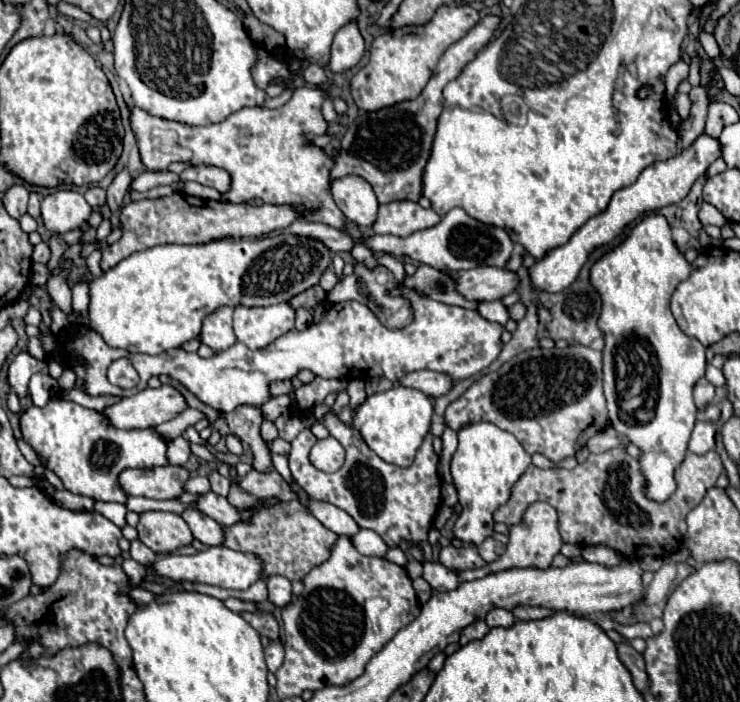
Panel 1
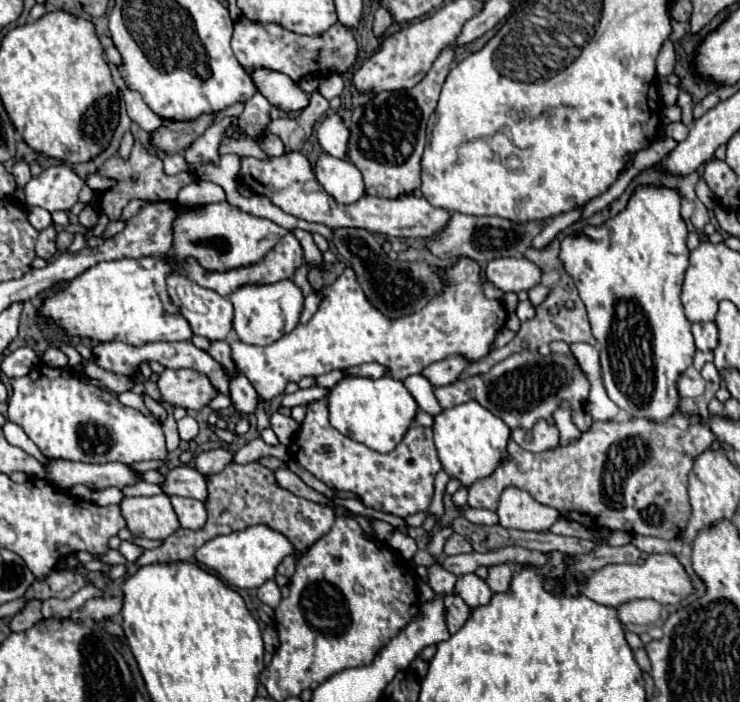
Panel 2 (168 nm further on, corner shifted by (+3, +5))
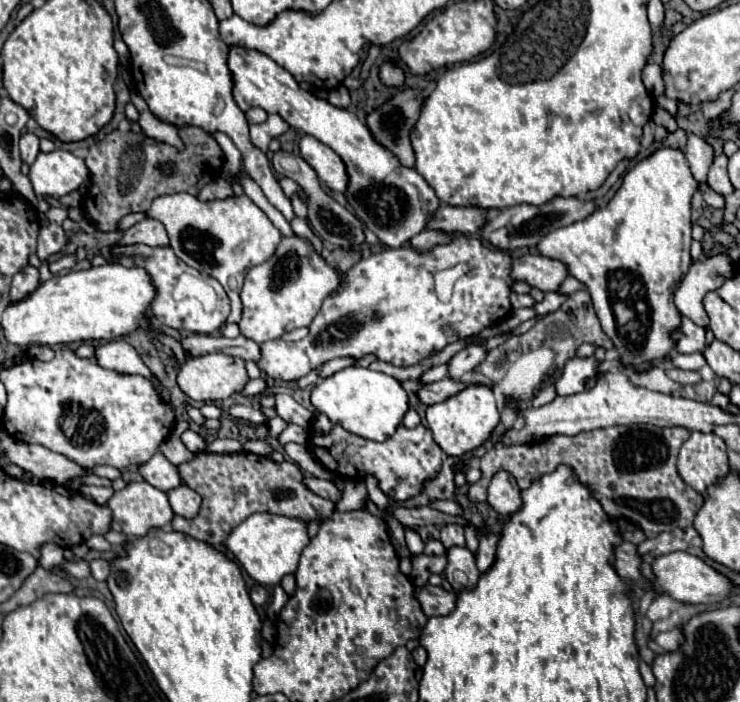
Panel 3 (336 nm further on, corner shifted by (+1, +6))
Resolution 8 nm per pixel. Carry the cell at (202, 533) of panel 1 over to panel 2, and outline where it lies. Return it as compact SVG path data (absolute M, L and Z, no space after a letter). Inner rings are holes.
M171 497L173 509L179 517L181 527L185 529L201 529L201 525L205 525L205 517L207 517L207 509L201 501L197 499L187 499L187 497Z

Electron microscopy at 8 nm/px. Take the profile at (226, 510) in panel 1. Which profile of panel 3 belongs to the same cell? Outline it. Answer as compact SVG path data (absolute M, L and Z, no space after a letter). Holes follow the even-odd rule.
M157 452L155 456L151 456L151 460L143 462L139 466L139 474L151 486L155 486L155 488L159 488L163 492L169 492L169 490L173 490L173 488L177 488L177 486L183 484L177 468L161 452Z

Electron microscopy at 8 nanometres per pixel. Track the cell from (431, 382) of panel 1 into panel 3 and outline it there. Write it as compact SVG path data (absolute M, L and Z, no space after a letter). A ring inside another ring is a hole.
M469 344L465 346L459 354L455 354L449 360L449 374L451 378L459 380L465 372L475 370L487 356L487 346L485 344Z

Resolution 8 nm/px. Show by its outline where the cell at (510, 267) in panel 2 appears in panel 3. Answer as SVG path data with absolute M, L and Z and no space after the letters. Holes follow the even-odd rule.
M525 254L513 260L511 276L515 280L523 280L533 288L543 292L559 290L561 282L567 278L567 266L559 260L551 260L541 254Z

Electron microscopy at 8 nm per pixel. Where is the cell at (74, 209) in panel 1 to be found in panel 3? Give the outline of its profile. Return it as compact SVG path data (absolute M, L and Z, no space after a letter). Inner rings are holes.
M53 150L39 152L37 160L31 164L29 178L37 196L49 194L61 198L87 182L89 172L83 158L77 158L67 150Z

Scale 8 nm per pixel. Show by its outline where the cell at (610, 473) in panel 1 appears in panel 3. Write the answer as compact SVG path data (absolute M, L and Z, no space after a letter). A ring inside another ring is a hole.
M629 424L581 432L577 436L549 436L521 446L495 444L481 458L483 478L471 484L469 498L473 502L485 502L489 480L499 470L513 474L519 488L529 488L531 482L541 474L553 472L559 464L567 464L573 468L577 478L591 488L593 496L601 502L611 518L633 520L647 538L655 538L657 534L675 530L679 526L693 526L695 514L703 504L703 496L685 484L677 474L677 454L687 438L687 428Z

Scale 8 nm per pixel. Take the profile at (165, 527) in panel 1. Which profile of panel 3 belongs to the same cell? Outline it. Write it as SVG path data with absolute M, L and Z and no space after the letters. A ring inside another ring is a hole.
M127 482L123 490L117 490L107 508L113 512L127 536L145 536L149 528L165 528L173 520L167 494L147 482Z

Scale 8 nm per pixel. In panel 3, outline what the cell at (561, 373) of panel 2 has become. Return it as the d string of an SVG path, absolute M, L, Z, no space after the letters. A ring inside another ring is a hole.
M443 378L439 382L431 382L431 384L423 384L417 392L417 398L423 402L423 404L437 404L437 402L443 402L447 400L449 396L457 394L459 390L463 390L467 384L463 382L455 382L453 378Z

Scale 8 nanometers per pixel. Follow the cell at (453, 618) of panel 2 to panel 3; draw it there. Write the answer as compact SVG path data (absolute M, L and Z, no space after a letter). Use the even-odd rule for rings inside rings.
M431 584L415 586L413 594L427 618L447 616L455 608L455 594L443 590L441 586L431 586Z

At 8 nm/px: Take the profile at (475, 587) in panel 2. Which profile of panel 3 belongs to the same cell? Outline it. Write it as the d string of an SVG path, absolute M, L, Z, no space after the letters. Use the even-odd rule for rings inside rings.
M449 548L447 550L447 568L445 576L455 592L461 592L465 588L475 588L479 580L479 570L475 566L475 558L469 548Z

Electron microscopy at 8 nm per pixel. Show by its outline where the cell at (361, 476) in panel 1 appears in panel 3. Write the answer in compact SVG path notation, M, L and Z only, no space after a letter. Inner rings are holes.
M319 414L309 438L315 456L319 462L329 470L345 478L365 478L373 474L379 480L379 488L391 498L391 500L407 500L411 496L417 496L425 484L425 480L431 480L439 468L441 468L441 454L443 450L435 444L431 430L425 426L417 428L397 428L397 434L391 436L391 440L375 442L375 440L363 440L361 436L355 436L353 432L343 430L339 424L333 424L327 416Z

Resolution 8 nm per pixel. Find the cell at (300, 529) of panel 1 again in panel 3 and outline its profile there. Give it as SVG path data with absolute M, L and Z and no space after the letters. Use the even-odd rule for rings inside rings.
M197 452L189 462L177 466L181 480L193 488L201 498L201 510L195 518L173 518L171 528L183 534L189 534L197 540L205 540L217 548L223 546L225 538L233 528L237 528L247 516L255 512L283 514L291 518L303 518L311 522L315 518L327 520L335 504L313 494L303 484L303 472L293 462L273 462L267 456L257 456L251 452L235 454L209 454Z

